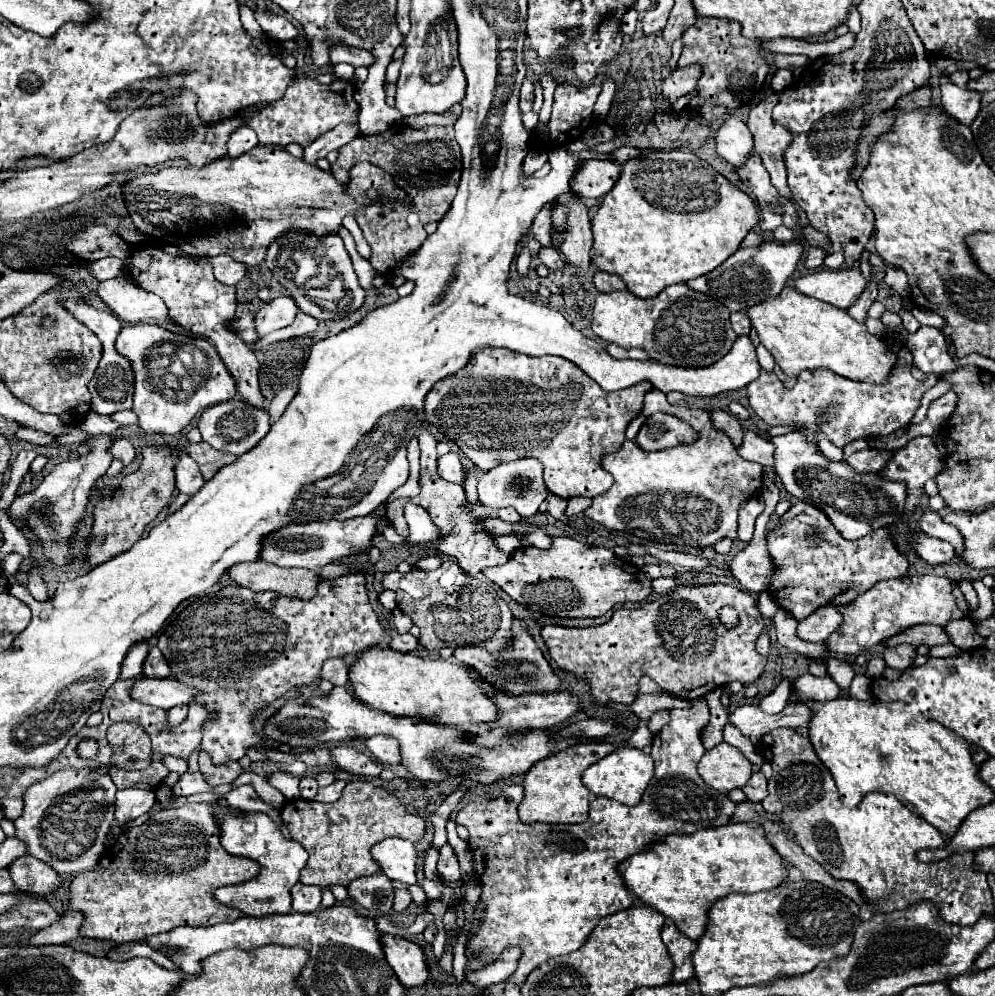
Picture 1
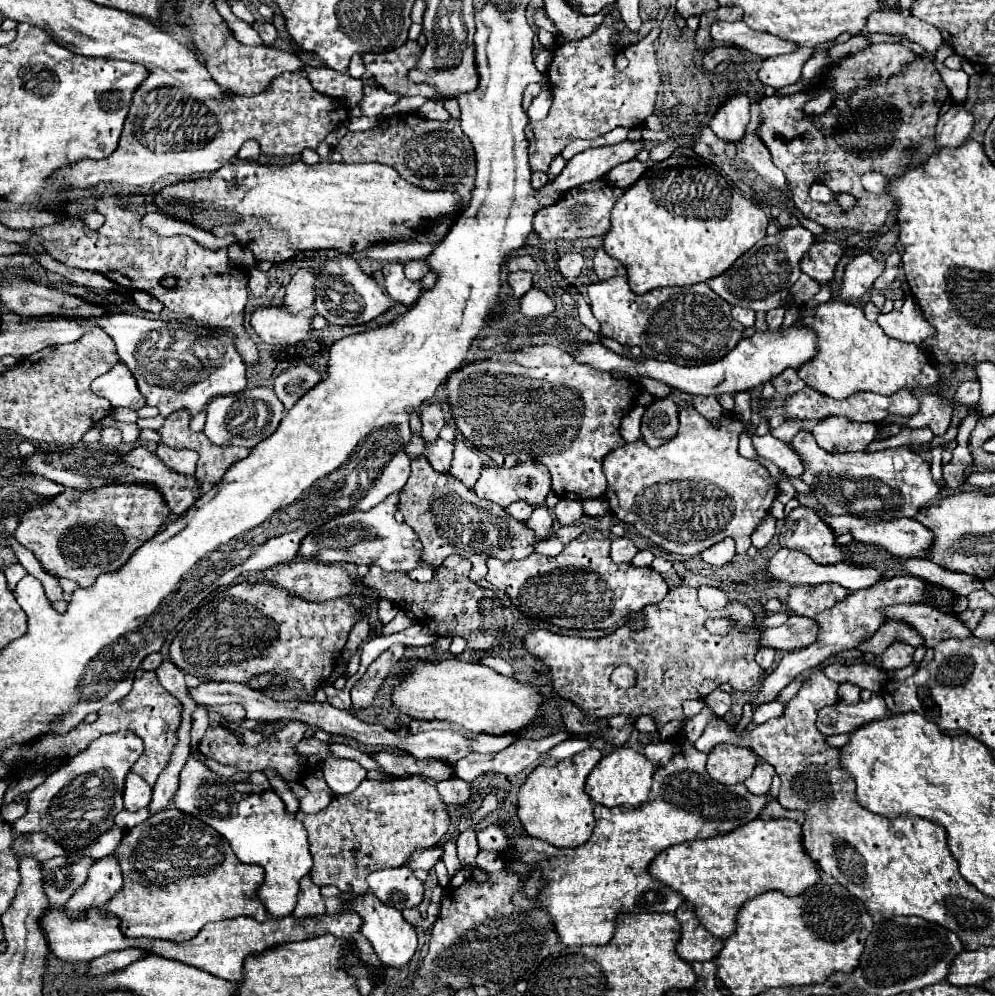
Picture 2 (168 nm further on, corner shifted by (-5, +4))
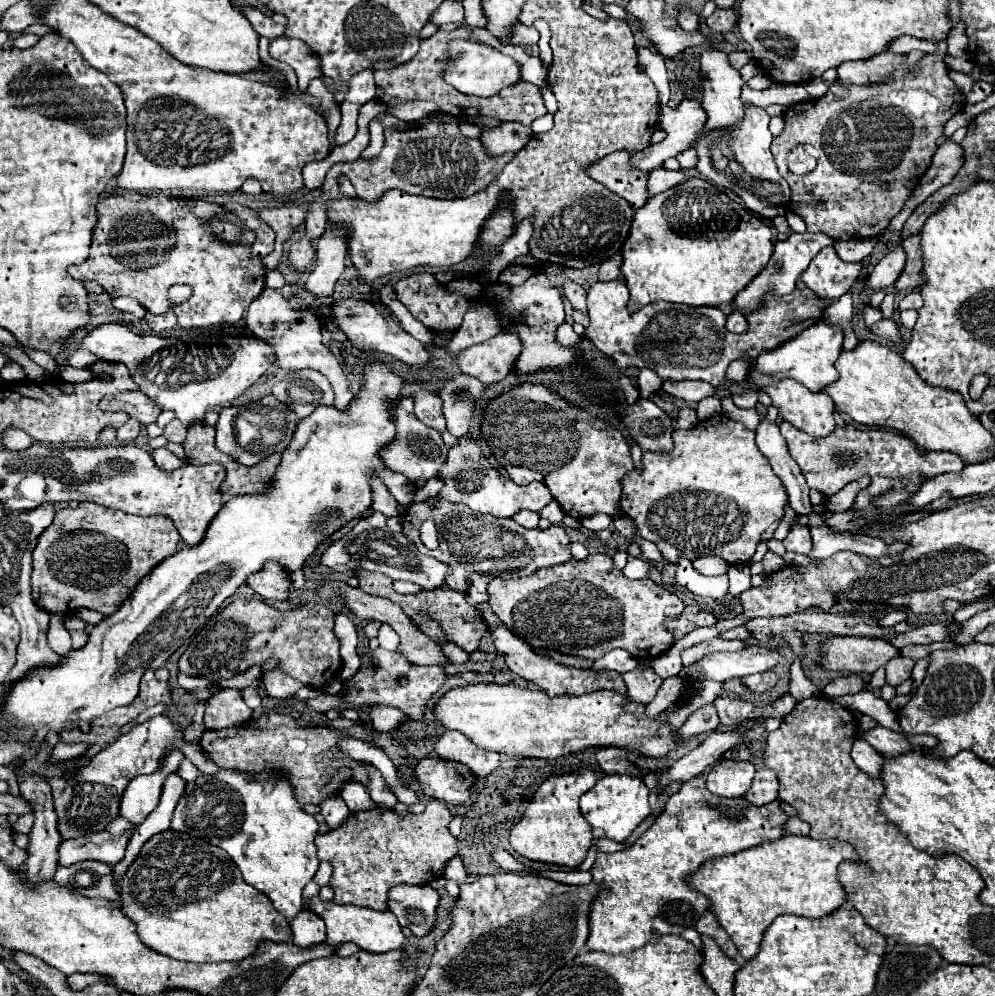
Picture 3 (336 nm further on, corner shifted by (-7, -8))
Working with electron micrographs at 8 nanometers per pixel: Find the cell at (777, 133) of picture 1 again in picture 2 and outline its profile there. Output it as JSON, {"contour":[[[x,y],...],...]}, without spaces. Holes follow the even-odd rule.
{"contour":[[[917,59],[907,71],[887,83],[871,85],[871,89],[857,91],[855,95],[843,95],[835,99],[831,109],[819,117],[803,115],[803,103],[807,95],[773,95],[759,101],[763,121],[757,135],[773,155],[773,163],[785,173],[793,203],[807,219],[817,221],[827,229],[855,229],[861,233],[873,233],[883,227],[887,215],[895,207],[885,195],[871,195],[861,185],[865,171],[883,171],[885,175],[901,175],[911,163],[927,159],[927,153],[935,151],[935,125],[941,105],[949,97],[949,91],[941,77],[935,73],[931,59]],[[923,67],[931,67],[931,77]],[[929,79],[929,81],[927,81]],[[803,139],[807,151],[793,155],[789,143]],[[907,147],[919,147],[919,159],[907,159],[903,151]],[[815,179],[825,179],[831,191],[847,191],[857,199],[851,211],[839,211],[837,203],[813,203],[807,195],[807,187]]]}

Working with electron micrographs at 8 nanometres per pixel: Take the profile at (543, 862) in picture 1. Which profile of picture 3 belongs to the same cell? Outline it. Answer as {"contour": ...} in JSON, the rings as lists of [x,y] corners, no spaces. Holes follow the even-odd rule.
{"contour":[[[703,777],[691,779],[671,795],[663,813],[655,819],[655,823],[629,847],[617,853],[599,853],[595,867],[591,869],[593,879],[601,885],[607,885],[609,891],[603,891],[599,899],[593,903],[591,911],[591,935],[589,935],[589,949],[591,951],[605,951],[611,955],[631,953],[661,935],[679,935],[687,927],[695,927],[697,919],[709,909],[709,899],[693,891],[687,879],[707,861],[719,855],[733,855],[745,851],[749,847],[761,845],[765,841],[775,841],[783,837],[783,825],[787,823],[787,815],[779,807],[779,801],[769,805],[751,805],[747,799],[725,799],[717,797],[707,791]]]}

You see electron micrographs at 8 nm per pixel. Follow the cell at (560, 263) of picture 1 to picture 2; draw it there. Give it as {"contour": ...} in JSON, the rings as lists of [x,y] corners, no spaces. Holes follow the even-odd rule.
{"contour":[[[571,251],[571,253],[563,253],[563,255],[559,257],[559,261],[557,261],[559,271],[563,273],[563,277],[565,277],[571,285],[577,281],[577,275],[581,273],[583,265],[585,265],[585,261],[583,261],[581,253],[573,253],[573,251]]]}

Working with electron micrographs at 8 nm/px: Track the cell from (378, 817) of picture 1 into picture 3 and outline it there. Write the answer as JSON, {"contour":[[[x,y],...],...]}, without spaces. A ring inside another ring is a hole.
{"contour":[[[429,801],[427,811],[423,815],[399,815],[391,809],[369,809],[351,813],[349,819],[325,833],[317,835],[317,857],[323,861],[331,861],[333,875],[331,875],[331,887],[335,891],[337,903],[349,903],[359,907],[371,907],[375,911],[387,911],[387,899],[389,889],[395,885],[427,885],[433,881],[433,877],[443,877],[443,869],[451,857],[457,855],[457,839],[449,833],[447,825],[453,819],[449,807],[441,801]]]}

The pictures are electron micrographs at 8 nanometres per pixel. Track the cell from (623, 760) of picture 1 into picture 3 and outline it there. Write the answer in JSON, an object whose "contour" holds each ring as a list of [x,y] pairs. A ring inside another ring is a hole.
{"contour":[[[605,775],[603,779],[597,781],[597,785],[591,791],[587,791],[581,797],[581,813],[593,829],[601,829],[607,839],[623,843],[651,813],[649,789],[637,777]]]}

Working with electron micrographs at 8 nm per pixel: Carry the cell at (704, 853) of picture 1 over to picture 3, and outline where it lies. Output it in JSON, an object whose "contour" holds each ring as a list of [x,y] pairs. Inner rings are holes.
{"contour":[[[783,835],[777,841],[763,843],[745,851],[739,851],[729,857],[715,857],[705,861],[695,875],[689,877],[689,885],[701,891],[711,901],[711,911],[719,919],[721,927],[729,933],[733,943],[737,945],[739,953],[749,961],[757,955],[763,933],[779,915],[801,915],[809,919],[821,919],[837,909],[847,901],[847,893],[837,879],[837,867],[843,861],[859,861],[855,849],[845,841],[815,841],[811,837],[801,835]]]}

